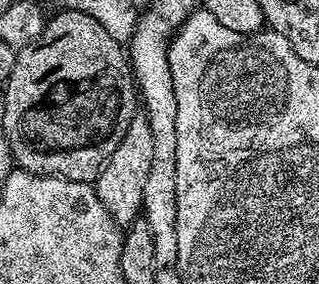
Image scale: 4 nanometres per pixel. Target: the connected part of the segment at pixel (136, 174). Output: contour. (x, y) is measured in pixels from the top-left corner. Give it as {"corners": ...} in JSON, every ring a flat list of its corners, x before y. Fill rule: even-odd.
{"corners":[[134,113,131,124,127,124,127,132,123,132,123,140,119,140,119,148,111,152,101,175,95,179,95,189,103,208,107,208,109,215,122,228,138,221,142,213,143,187,147,184,147,172,154,156,155,140,151,137,151,124,144,113]]}

